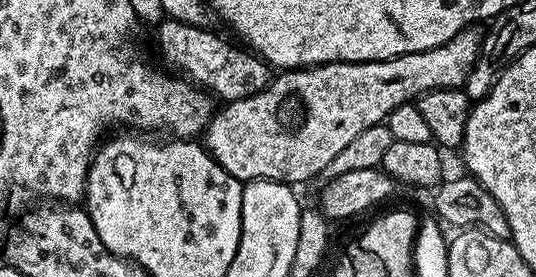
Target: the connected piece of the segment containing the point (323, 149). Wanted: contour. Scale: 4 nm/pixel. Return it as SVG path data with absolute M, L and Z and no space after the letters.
M470 26L464 28L459 34L455 34L455 38L451 38L443 46L435 46L431 50L423 50L422 52L403 54L390 60L368 60L365 64L360 64L359 62L314 64L311 68L291 68L282 71L280 74L274 75L273 83L268 84L263 90L259 90L259 94L255 94L251 98L228 101L223 107L214 111L213 118L209 122L209 127L203 133L204 147L209 149L209 153L219 162L219 166L223 166L223 170L227 170L227 174L231 174L236 180L242 182L251 180L274 180L280 184L298 186L297 184L311 179L312 176L320 177L324 173L325 167L331 162L331 158L335 158L335 154L339 154L339 150L345 149L352 140L359 138L359 134L363 134L363 130L367 130L376 124L386 123L391 114L391 110L416 101L417 97L422 96L424 92L429 92L432 88L464 89L466 78L471 74L471 70L476 66L477 61L482 59L483 49L485 47L485 33L486 29L484 27Z

